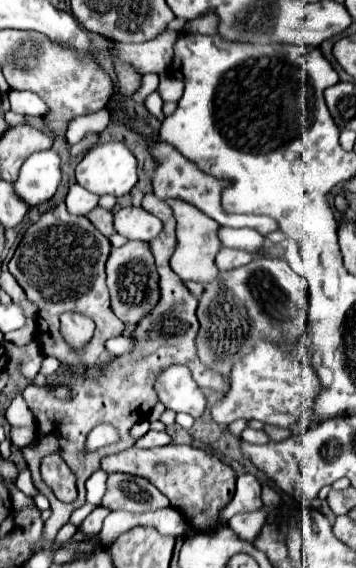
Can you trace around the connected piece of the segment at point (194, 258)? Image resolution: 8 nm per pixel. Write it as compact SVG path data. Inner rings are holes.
M169 200L169 206L173 208L175 220L177 220L177 248L171 256L171 268L183 282L211 282L217 278L219 268L215 266L215 256L221 248L221 240L217 236L219 224L215 220L209 220L209 216L197 212L191 204L185 204L183 200Z

